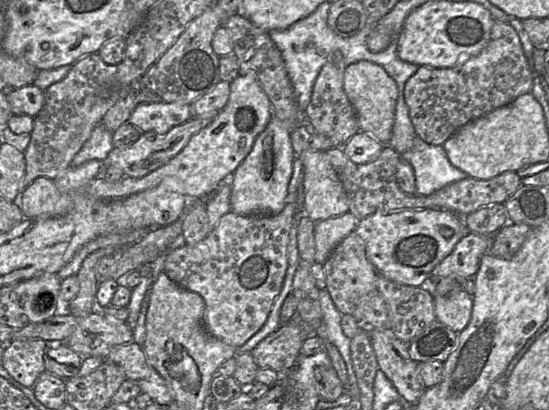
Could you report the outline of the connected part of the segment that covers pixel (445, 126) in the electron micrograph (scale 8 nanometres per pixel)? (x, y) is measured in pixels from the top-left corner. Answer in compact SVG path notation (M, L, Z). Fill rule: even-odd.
M494 20L489 39L477 54L452 68L419 67L405 84L404 99L416 134L428 144L442 145L471 120L530 93L533 79L516 31Z

